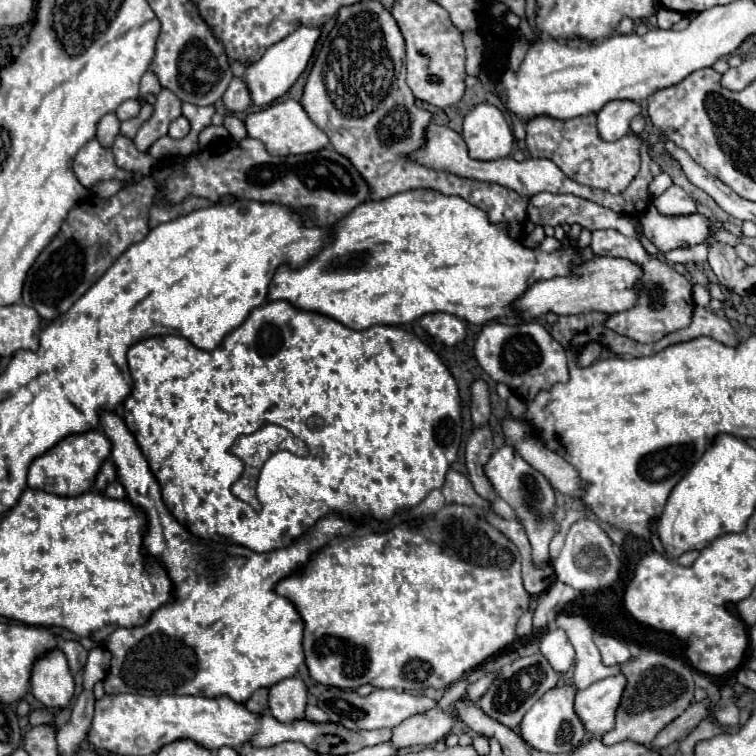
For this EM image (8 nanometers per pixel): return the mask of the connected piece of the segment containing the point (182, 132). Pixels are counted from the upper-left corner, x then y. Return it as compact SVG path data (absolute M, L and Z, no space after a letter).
M182 115L177 120L173 120L169 126L169 136L173 139L181 139L187 136L187 132L189 132L189 122Z

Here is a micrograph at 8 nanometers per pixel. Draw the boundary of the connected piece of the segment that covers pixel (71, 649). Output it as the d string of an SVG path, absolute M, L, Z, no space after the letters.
M65 640L65 642L61 644L61 652L67 656L71 674L77 674L79 670L83 670L83 666L85 666L85 662L87 662L87 650L85 650L81 644L71 642L71 640Z

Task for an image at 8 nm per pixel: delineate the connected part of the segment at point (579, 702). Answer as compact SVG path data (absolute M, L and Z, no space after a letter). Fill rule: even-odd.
M619 674L613 678L599 680L585 690L577 690L575 712L587 732L601 736L609 732L609 728L613 728L623 688L625 688L625 676Z

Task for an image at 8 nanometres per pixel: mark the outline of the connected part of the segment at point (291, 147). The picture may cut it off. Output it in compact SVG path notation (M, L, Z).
M285 100L279 104L271 104L271 106L263 108L261 112L249 114L245 120L245 126L247 126L247 134L251 138L261 140L271 156L309 154L309 152L319 152L321 148L329 146L329 138L325 136L325 132L321 132L321 128L317 128L309 120L307 112L303 110L303 106L297 100Z

